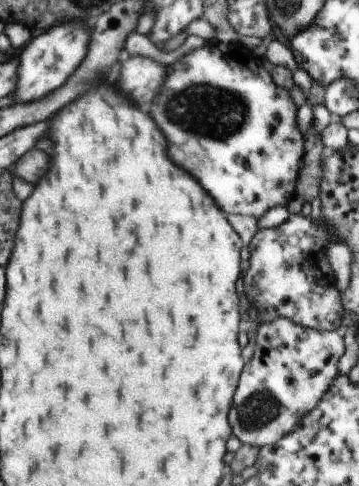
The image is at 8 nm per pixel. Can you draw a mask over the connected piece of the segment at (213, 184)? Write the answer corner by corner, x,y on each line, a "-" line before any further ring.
207,42
164,67
164,82
149,105
149,115
157,121
157,129
169,137
169,157
181,169
193,173
201,181
201,189
225,213
254,218
261,217
268,209
287,205
296,190
295,179
303,155
303,139
295,123
298,108
285,88
272,80
271,73
263,67
264,60
239,43

